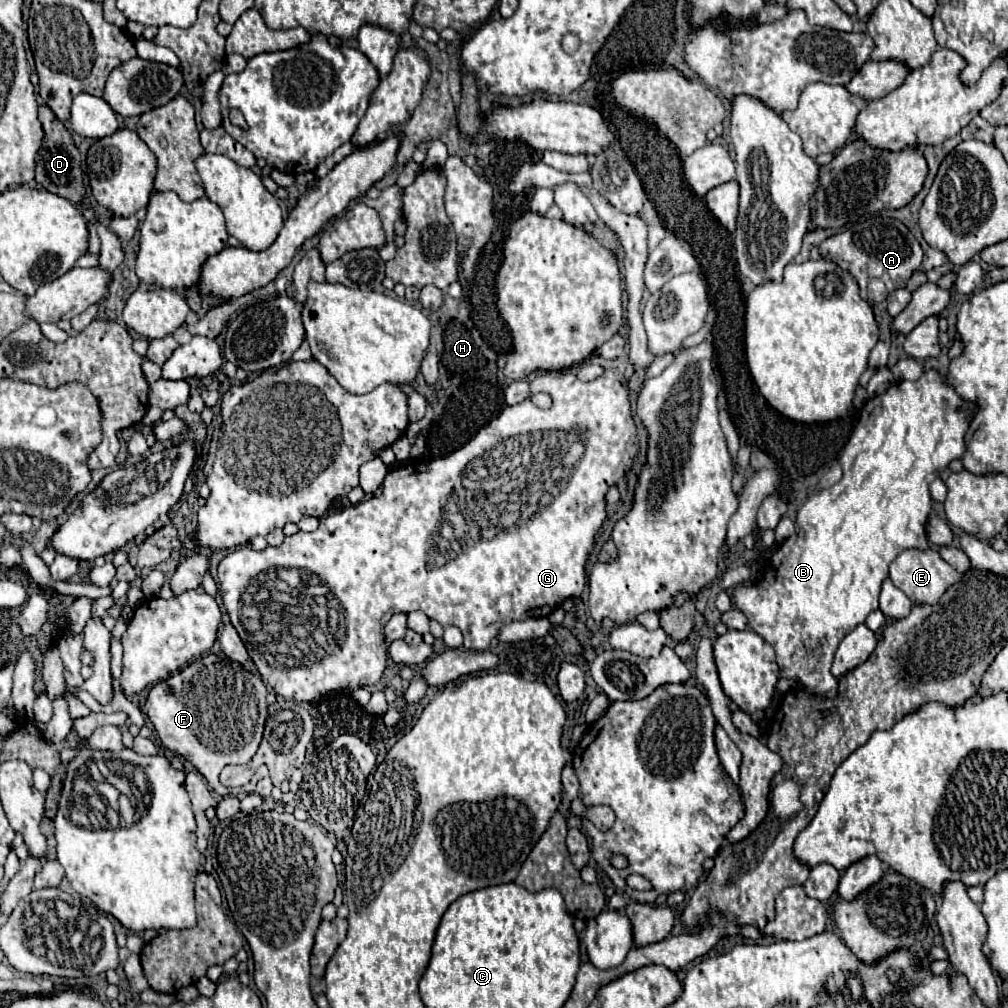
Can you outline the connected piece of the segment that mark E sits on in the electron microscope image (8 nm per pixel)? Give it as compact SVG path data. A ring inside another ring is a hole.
M936 548L930 550L904 550L892 564L890 564L890 580L894 582L896 588L900 588L914 604L916 602L926 602L934 604L942 598L942 594L962 578L948 562L942 560Z

